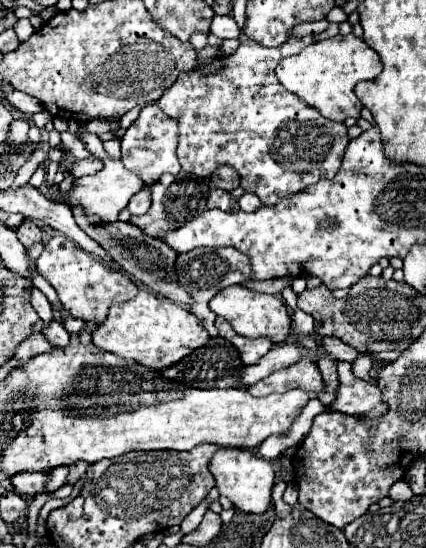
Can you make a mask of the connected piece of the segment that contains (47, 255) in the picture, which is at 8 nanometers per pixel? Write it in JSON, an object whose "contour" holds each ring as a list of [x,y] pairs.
{"contour":[[[56,234],[46,242],[46,248],[40,254],[36,266],[38,266],[38,272],[54,286],[68,314],[84,322],[94,322],[98,326],[106,322],[108,308],[112,302],[126,302],[138,294],[136,282],[132,282],[130,278],[126,278],[124,274],[112,268],[106,268],[100,260],[96,260],[90,252],[76,246],[64,234]]]}

